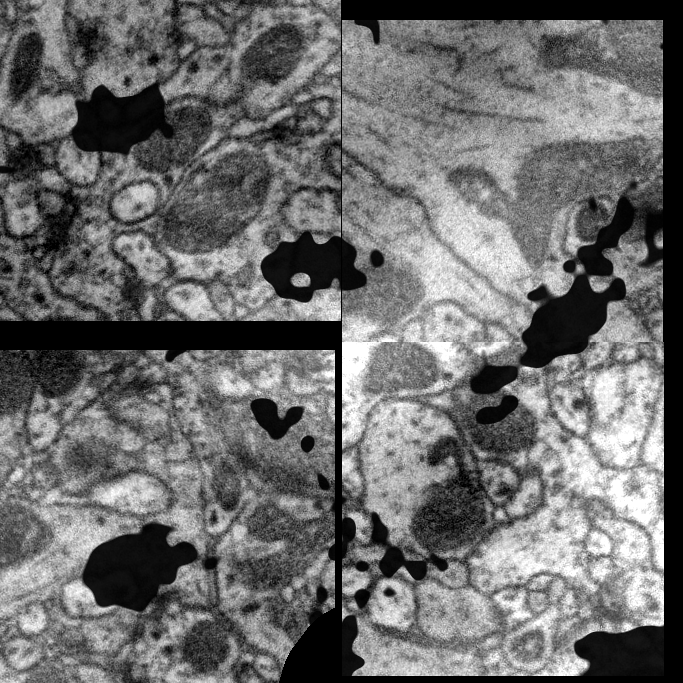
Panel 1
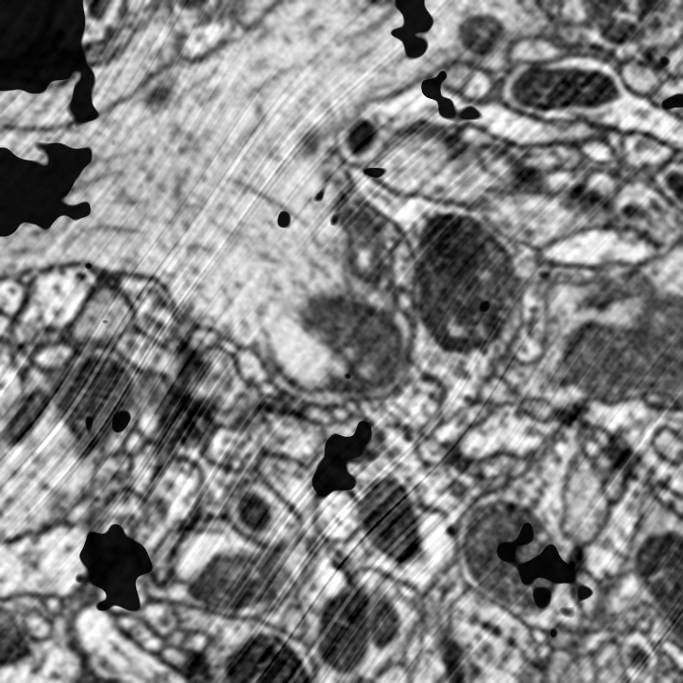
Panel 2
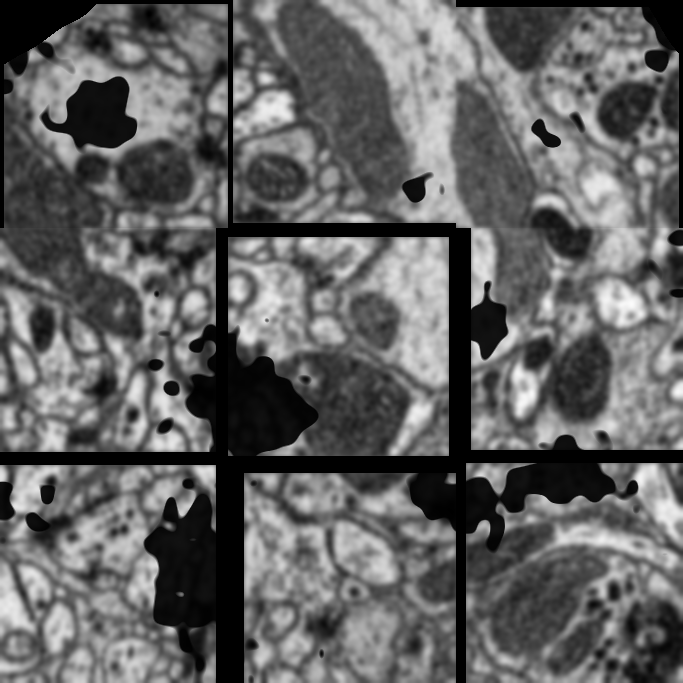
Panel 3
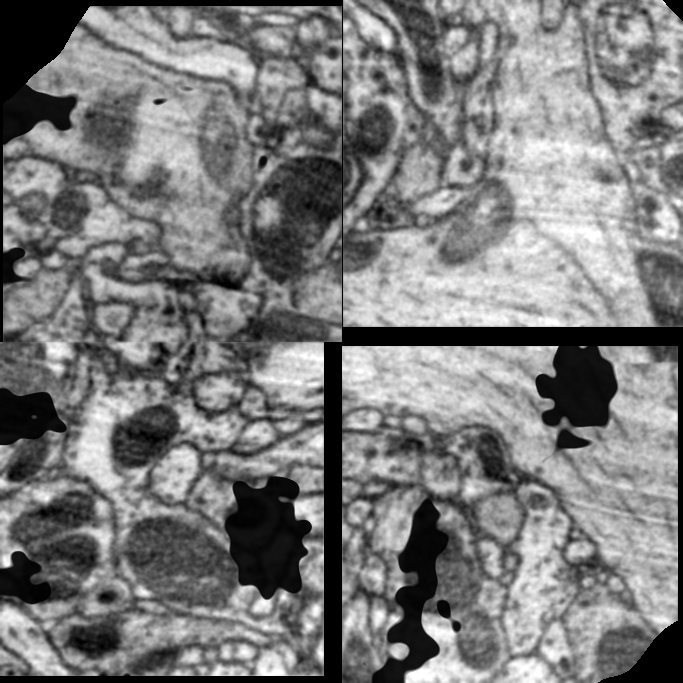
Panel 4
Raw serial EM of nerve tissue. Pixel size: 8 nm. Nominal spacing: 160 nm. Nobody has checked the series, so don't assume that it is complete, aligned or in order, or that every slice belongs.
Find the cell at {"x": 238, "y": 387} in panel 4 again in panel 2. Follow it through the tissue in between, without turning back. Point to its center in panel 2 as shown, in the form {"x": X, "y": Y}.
{"x": 294, "y": 434}

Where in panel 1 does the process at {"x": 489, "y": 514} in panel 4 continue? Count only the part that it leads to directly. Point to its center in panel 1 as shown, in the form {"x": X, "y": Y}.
{"x": 443, "y": 613}

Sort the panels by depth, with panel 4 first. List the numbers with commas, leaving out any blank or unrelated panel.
4, 2, 1, 3

